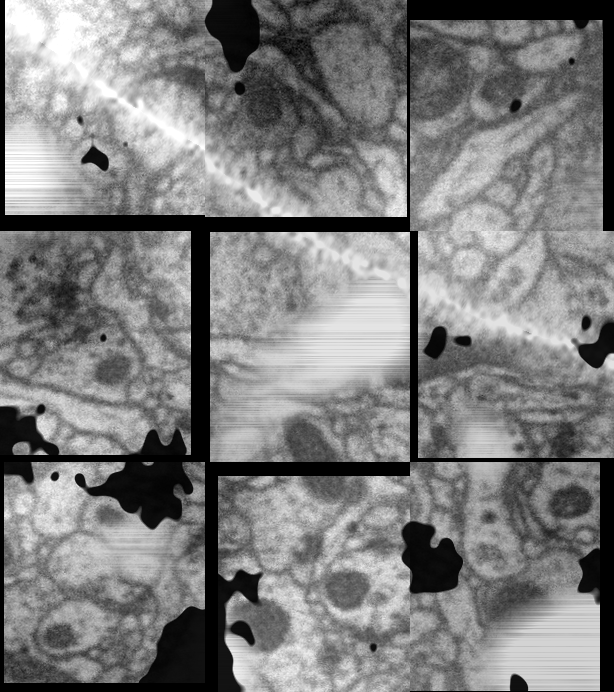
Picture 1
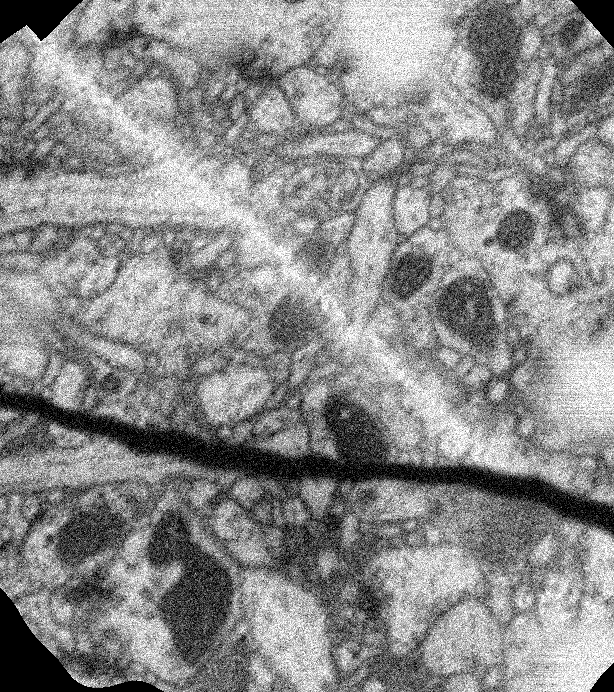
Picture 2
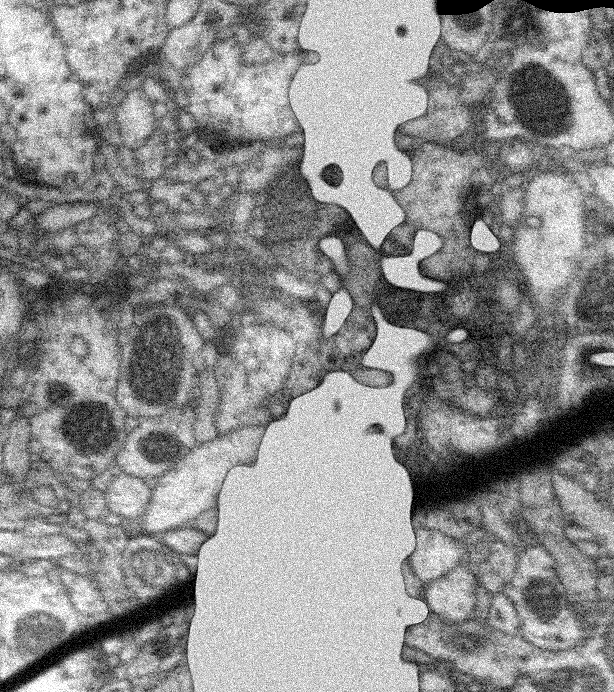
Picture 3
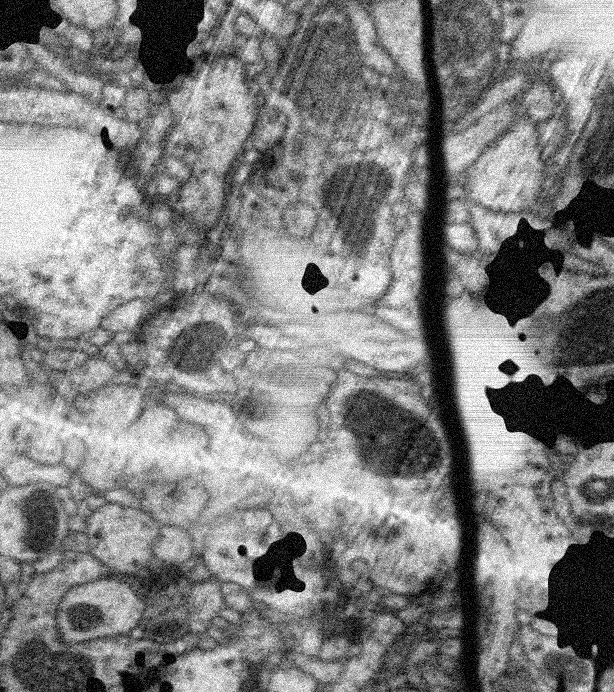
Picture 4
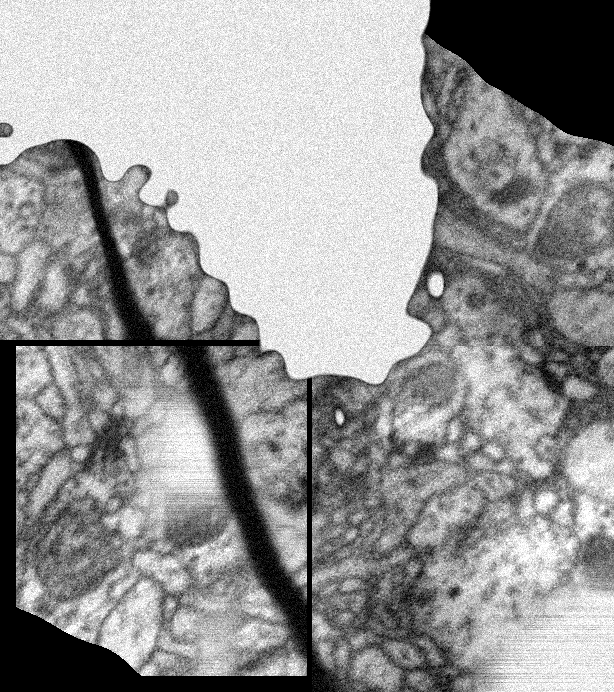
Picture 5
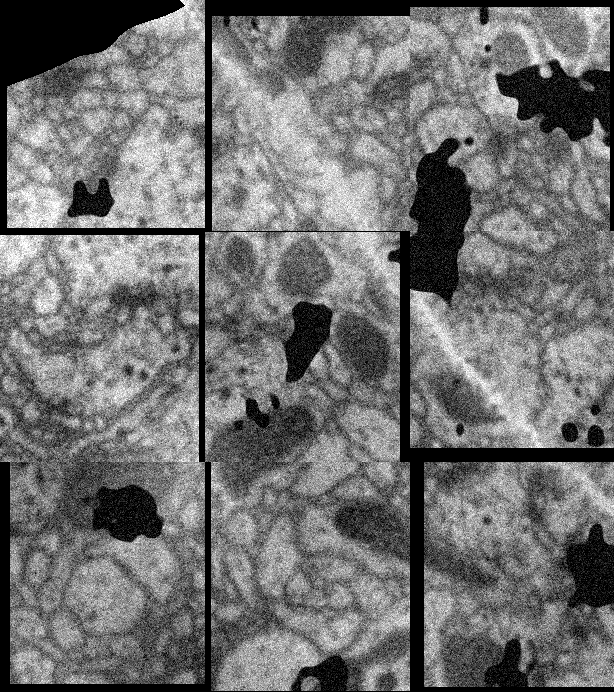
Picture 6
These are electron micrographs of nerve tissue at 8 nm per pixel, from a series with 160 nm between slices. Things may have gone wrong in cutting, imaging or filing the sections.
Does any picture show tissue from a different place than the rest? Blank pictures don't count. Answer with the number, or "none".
none

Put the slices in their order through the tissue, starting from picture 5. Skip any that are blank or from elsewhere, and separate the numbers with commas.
5, 3, 2, 6, 4, 1

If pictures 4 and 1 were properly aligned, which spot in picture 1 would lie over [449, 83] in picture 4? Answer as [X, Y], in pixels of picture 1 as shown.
[418, 132]

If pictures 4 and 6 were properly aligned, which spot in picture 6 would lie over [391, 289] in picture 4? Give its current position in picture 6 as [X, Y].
[316, 453]

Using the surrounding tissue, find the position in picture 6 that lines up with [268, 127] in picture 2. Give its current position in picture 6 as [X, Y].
[481, 183]

